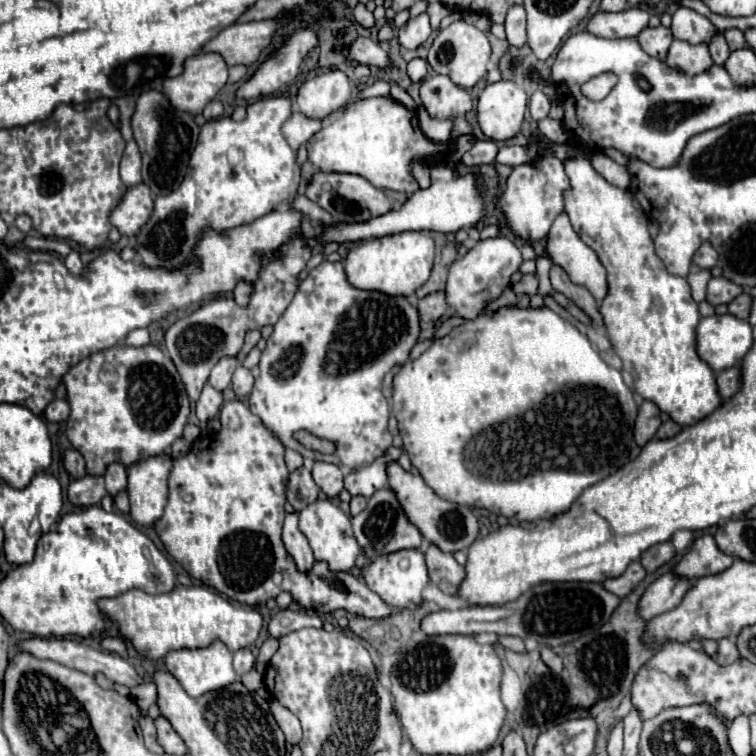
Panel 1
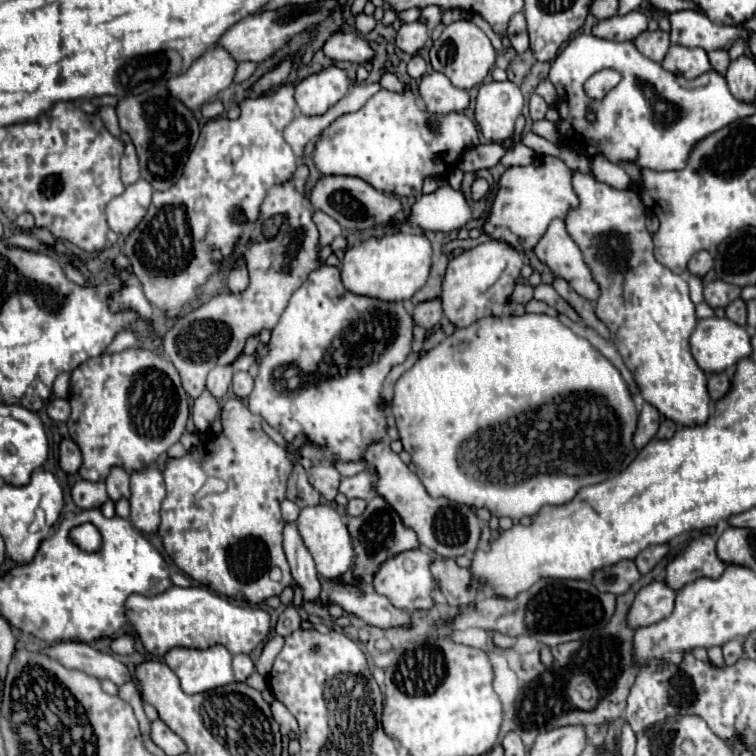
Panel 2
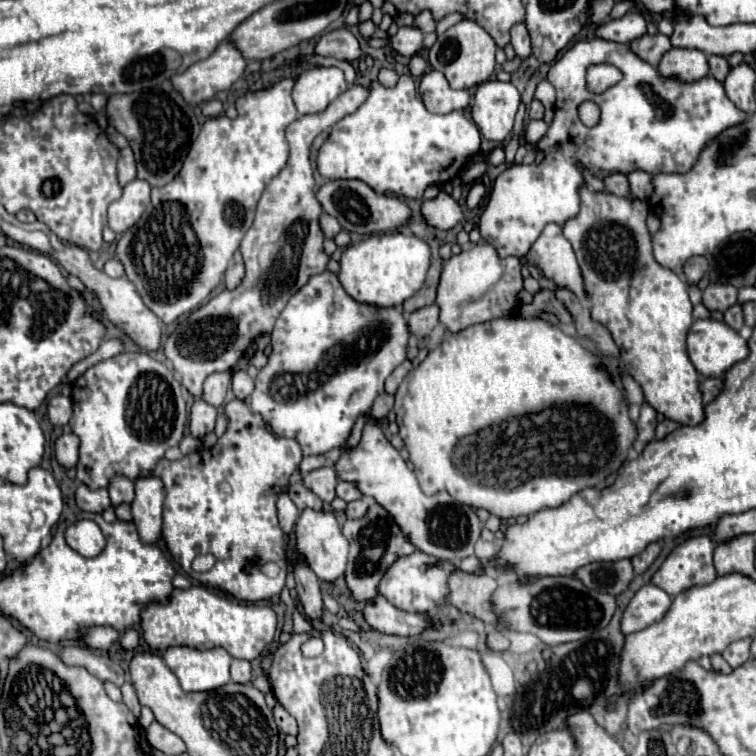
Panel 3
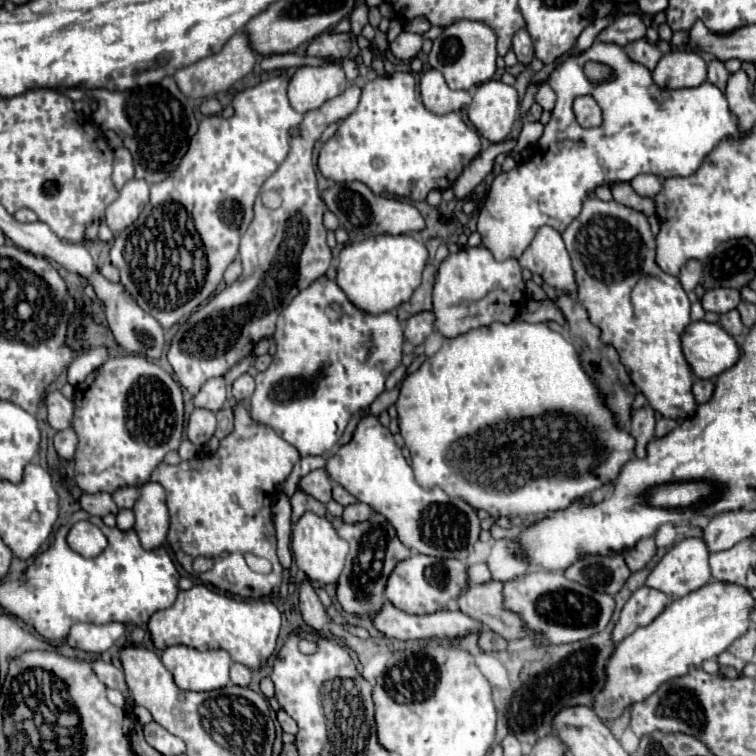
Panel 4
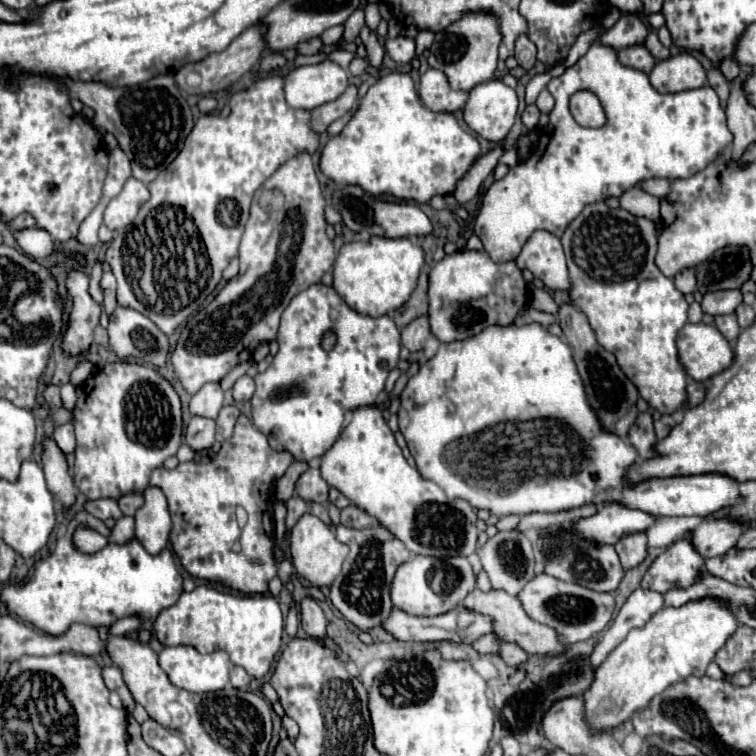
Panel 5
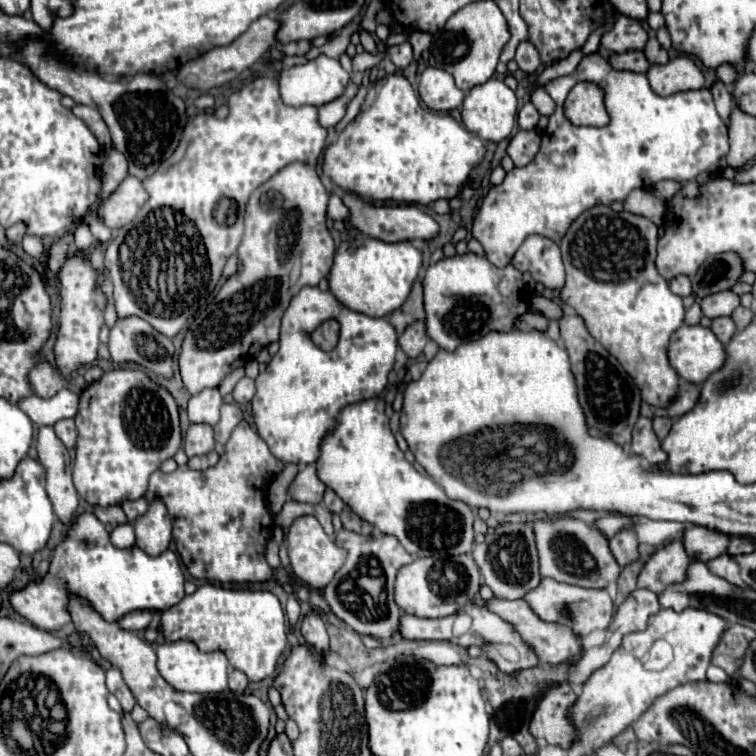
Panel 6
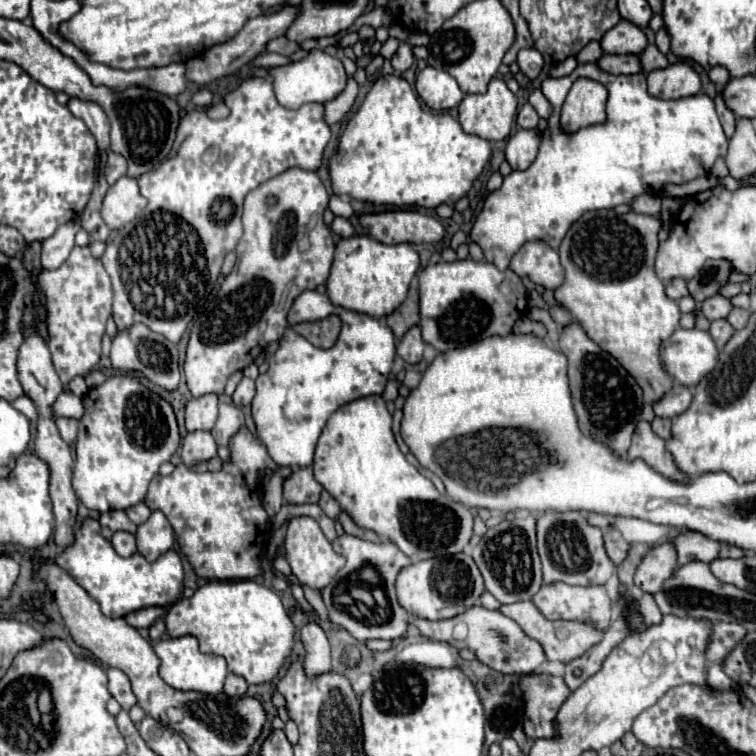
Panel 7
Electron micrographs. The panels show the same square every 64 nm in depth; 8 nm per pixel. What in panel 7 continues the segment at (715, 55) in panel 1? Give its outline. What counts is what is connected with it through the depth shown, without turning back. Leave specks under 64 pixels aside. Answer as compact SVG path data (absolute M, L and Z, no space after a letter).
M718 92L716 94L716 98L714 98L714 102L716 102L716 112L718 112L718 118L720 118L720 124L722 124L722 128L724 128L724 132L726 132L726 136L730 138L732 134L734 134L734 124L736 124L736 116L734 116L734 112L726 106L726 102L724 102L724 96L722 96L722 92Z

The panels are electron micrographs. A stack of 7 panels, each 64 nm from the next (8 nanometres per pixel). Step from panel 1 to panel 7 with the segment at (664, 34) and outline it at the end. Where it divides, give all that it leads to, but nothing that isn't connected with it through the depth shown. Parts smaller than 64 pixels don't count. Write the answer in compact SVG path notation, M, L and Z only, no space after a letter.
M604 54L598 60L598 64L602 70L606 70L610 74L638 74L638 72L642 72L640 56L632 56L632 54L624 54L624 56Z

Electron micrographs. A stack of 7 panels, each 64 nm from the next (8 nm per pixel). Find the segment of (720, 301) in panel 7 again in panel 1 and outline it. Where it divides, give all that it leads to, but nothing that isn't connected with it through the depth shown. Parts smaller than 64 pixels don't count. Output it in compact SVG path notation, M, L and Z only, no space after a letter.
M718 276L708 282L708 294L706 300L716 306L716 304L730 304L736 296L742 294L742 288L738 284L732 284L732 280Z

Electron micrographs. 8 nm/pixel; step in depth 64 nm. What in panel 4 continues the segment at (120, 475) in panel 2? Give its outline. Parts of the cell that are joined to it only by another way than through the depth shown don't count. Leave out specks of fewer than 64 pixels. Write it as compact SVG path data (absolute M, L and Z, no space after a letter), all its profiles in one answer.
M122 486L112 494L112 500L118 508L132 508L138 500L138 488L136 486Z

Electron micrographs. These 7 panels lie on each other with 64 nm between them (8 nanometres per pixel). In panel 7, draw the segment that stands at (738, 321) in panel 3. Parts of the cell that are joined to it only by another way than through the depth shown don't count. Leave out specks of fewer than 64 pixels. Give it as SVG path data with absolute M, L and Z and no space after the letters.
M714 320L710 326L710 336L714 338L718 348L722 348L732 334L734 334L734 328L728 324L728 320Z

